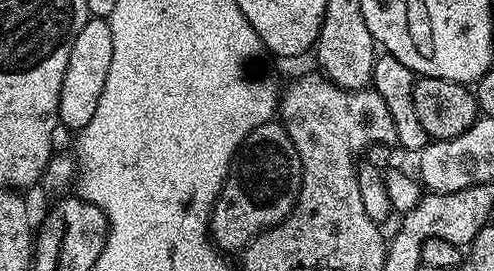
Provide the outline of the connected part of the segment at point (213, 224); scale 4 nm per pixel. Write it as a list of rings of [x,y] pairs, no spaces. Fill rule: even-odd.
[[[281,122],[256,126],[243,142],[226,175],[226,184],[210,211],[210,239],[223,254],[241,253],[261,232],[274,228],[286,219],[298,200],[302,185],[302,167],[288,138],[288,130]]]

